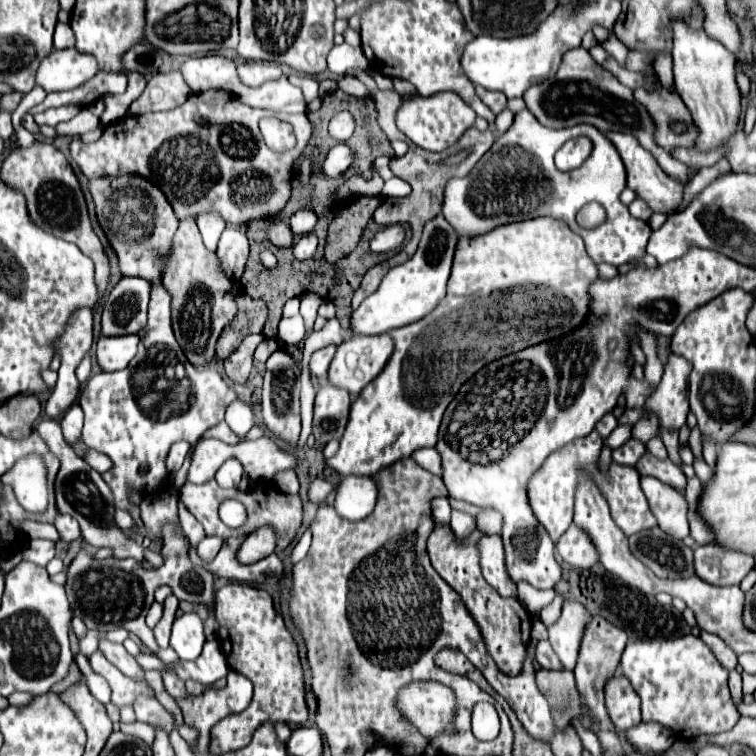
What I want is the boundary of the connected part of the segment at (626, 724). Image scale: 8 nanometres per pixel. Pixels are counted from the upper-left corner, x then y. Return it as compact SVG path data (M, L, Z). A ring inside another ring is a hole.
M616 675L606 685L606 707L616 729L630 729L640 723L640 701L630 681Z

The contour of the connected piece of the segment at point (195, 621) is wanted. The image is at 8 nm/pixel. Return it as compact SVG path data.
M182 613L180 617L176 617L170 647L178 653L182 661L196 659L202 651L204 641L204 625L196 613Z

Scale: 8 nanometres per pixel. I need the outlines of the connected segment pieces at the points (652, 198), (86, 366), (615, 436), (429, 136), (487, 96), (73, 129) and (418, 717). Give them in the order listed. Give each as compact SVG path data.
M606 133L606 137L610 137L610 141L614 143L614 147L618 149L626 171L628 171L628 187L648 203L648 207L654 213L664 213L664 215L672 215L678 205L682 203L682 195L684 195L684 183L678 179L670 179L670 175L666 175L662 171L662 167L658 165L658 161L636 141L634 135L626 135L626 133Z
M86 355L86 357L82 359L82 363L78 365L78 369L76 369L76 377L78 377L78 381L80 381L80 383L88 381L90 371L92 371L92 361L90 361L90 355Z
M618 425L618 427L610 433L610 437L604 439L604 447L616 449L616 447L620 447L622 443L626 443L626 441L630 439L630 429L632 429L632 425Z
M440 91L434 95L410 95L402 97L402 105L396 115L396 127L418 147L426 151L444 151L454 145L466 129L470 129L476 121L476 113L454 93L454 91Z
M476 87L476 95L498 115L500 111L506 109L506 95L502 95L500 91L488 91L484 87Z
M82 109L70 121L58 124L55 130L59 136L80 136L92 131L92 129L96 129L98 123L100 123L100 119L96 115L92 115L88 109Z
M410 683L398 691L396 707L402 719L416 727L422 737L436 739L446 731L454 731L456 699L454 691L450 691L444 683Z

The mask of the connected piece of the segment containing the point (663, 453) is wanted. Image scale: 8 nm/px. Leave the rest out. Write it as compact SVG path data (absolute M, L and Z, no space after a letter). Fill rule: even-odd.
M659 436L654 437L646 443L646 450L659 459L665 459L668 456L667 450Z

